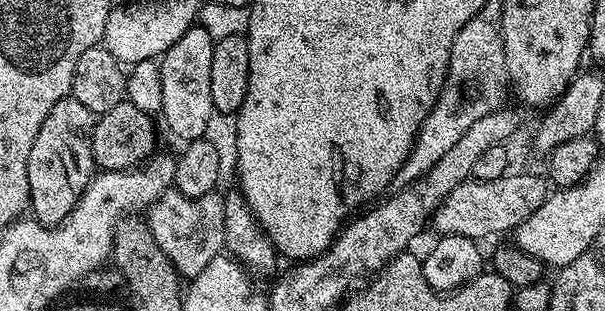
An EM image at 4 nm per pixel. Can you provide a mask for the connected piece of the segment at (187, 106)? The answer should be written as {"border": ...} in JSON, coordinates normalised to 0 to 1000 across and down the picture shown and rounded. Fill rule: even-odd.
{"border":[[[324,77],[316,96],[304,103],[304,116],[291,129],[291,141],[284,141],[284,154],[278,154],[278,167],[264,190],[264,280],[269,299],[264,376],[268,373],[276,412],[296,444],[301,463],[332,447],[340,431],[339,418],[347,405],[347,376],[355,376],[357,367],[350,334],[349,280],[350,154],[355,132],[355,122],[344,116],[344,103],[337,103],[334,84]]]}

